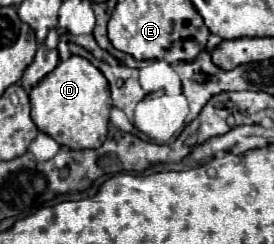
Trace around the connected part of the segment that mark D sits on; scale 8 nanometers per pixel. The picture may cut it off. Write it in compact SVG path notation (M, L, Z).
M73 55L61 61L37 87L31 89L31 119L39 131L57 139L69 149L97 149L108 133L112 99L103 73L87 59Z

